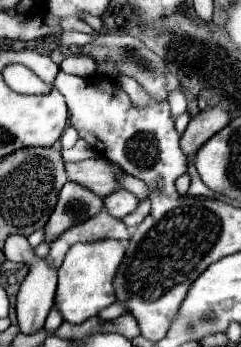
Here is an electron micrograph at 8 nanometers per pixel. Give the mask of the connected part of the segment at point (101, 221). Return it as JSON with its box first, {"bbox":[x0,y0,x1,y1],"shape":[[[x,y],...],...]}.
{"bbox":[46,206,128,266],"shape":[[[102,206],[102,210],[98,212],[98,216],[92,216],[90,220],[84,220],[82,224],[74,224],[70,226],[66,232],[62,232],[62,236],[58,236],[58,240],[50,242],[50,254],[46,256],[46,260],[54,266],[60,266],[68,248],[72,244],[78,242],[100,242],[100,240],[128,240],[128,228],[122,220],[114,218],[106,206]]]}

